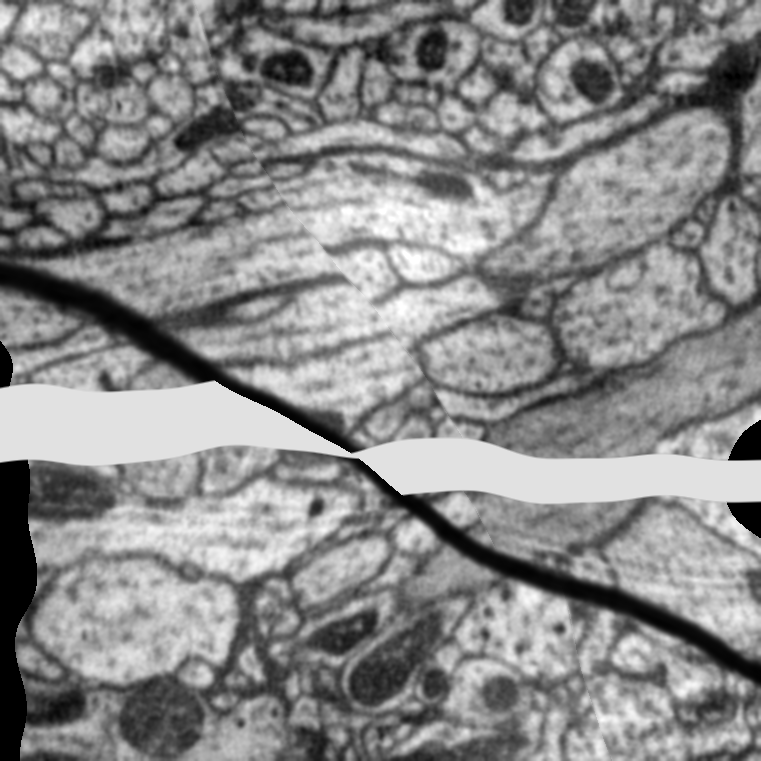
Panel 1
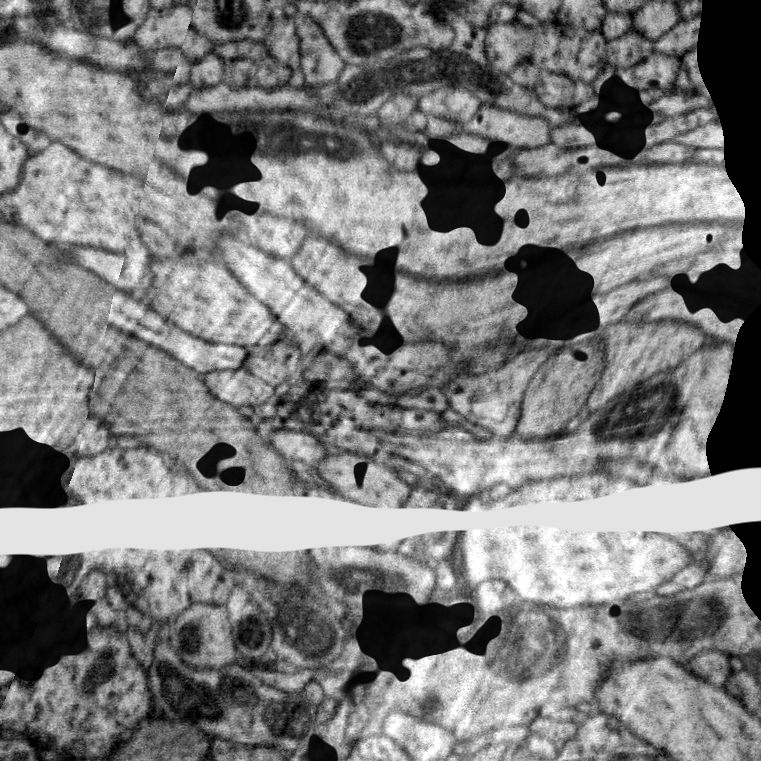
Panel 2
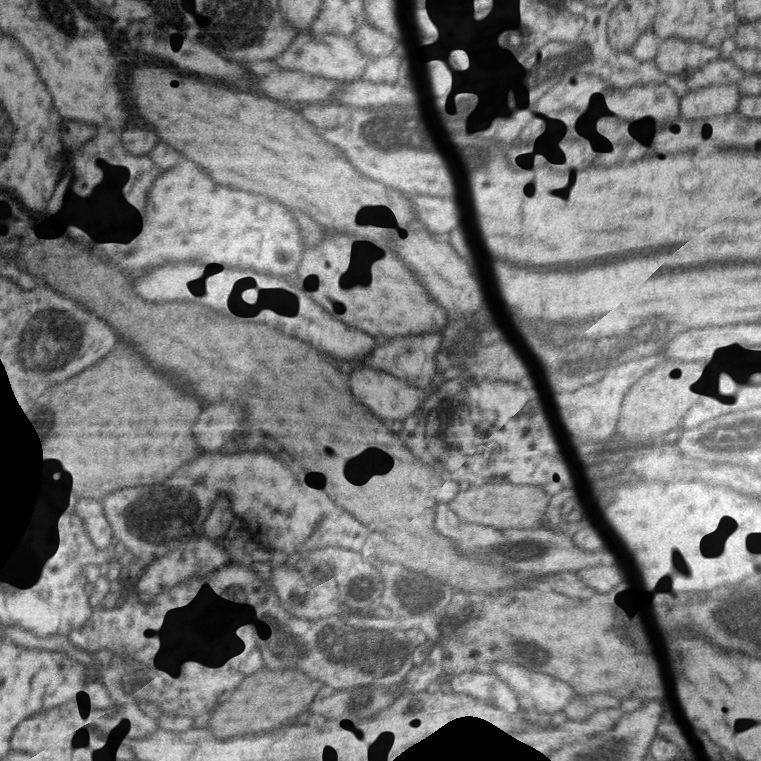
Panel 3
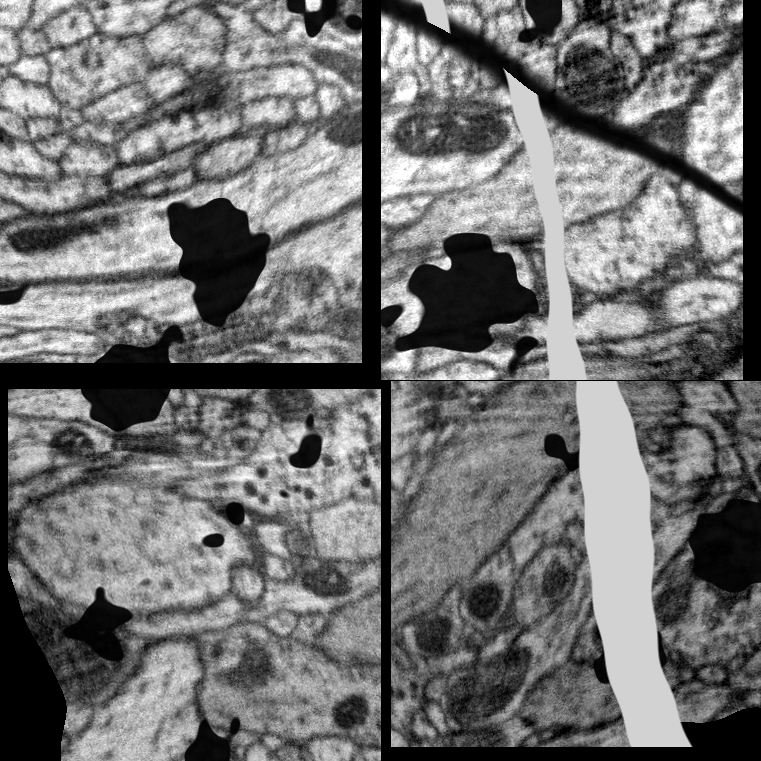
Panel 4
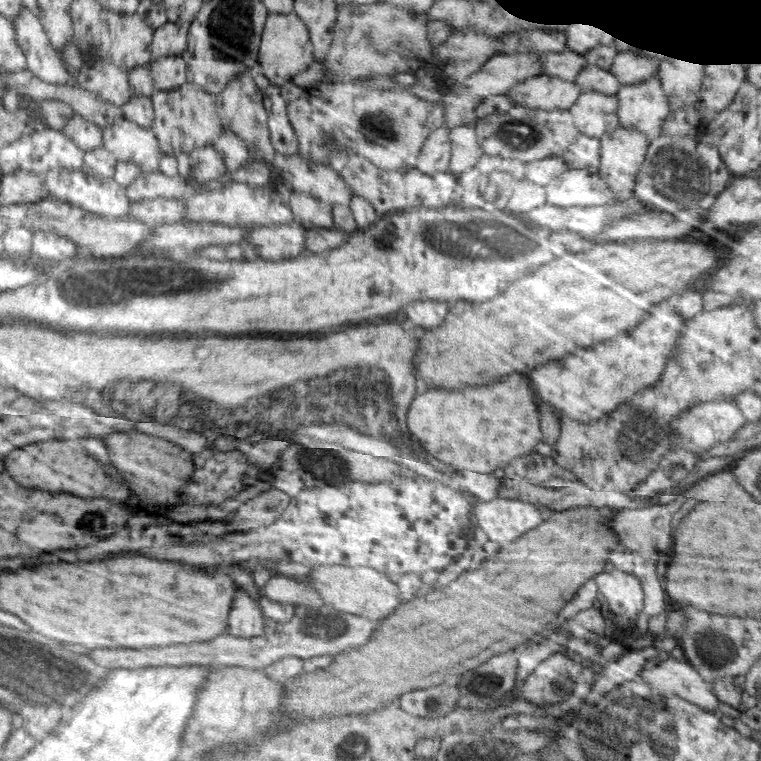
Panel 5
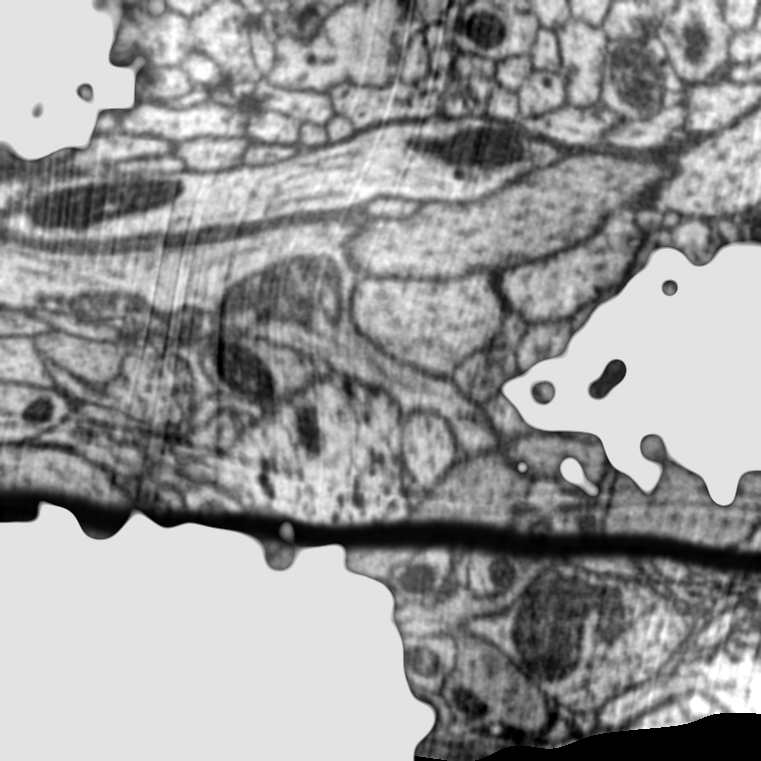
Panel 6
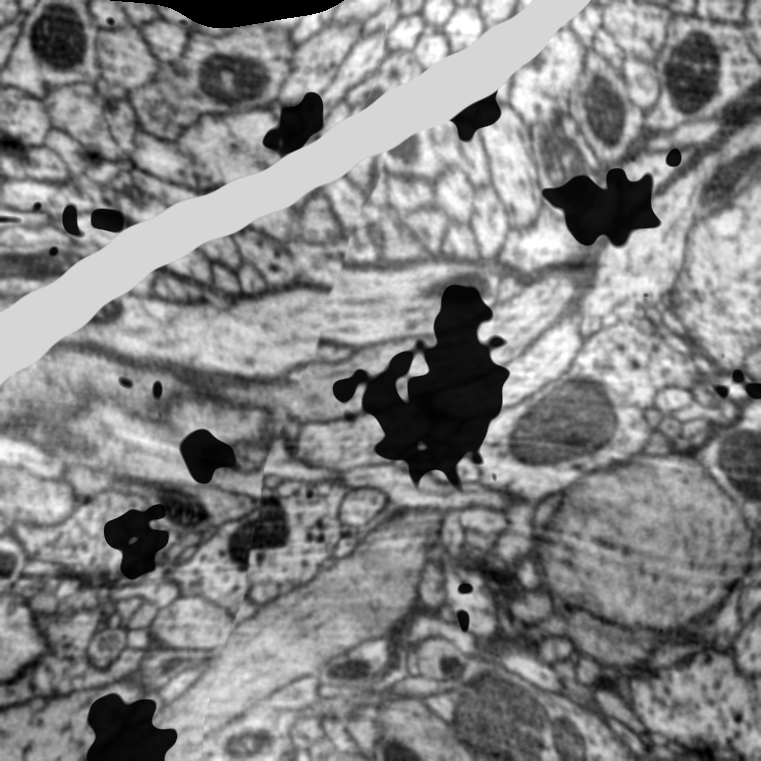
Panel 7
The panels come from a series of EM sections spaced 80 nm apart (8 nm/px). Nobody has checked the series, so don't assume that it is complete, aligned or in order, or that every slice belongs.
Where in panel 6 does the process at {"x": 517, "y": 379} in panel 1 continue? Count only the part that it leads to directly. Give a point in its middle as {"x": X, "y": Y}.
{"x": 436, "y": 324}

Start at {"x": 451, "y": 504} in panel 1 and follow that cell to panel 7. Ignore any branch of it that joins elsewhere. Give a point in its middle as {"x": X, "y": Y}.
{"x": 358, "y": 508}

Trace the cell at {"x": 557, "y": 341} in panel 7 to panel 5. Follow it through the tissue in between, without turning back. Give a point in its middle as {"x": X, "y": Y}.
{"x": 598, "y": 381}

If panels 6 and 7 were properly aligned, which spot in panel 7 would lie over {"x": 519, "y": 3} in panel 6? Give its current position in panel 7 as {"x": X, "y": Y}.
{"x": 403, "y": 58}

